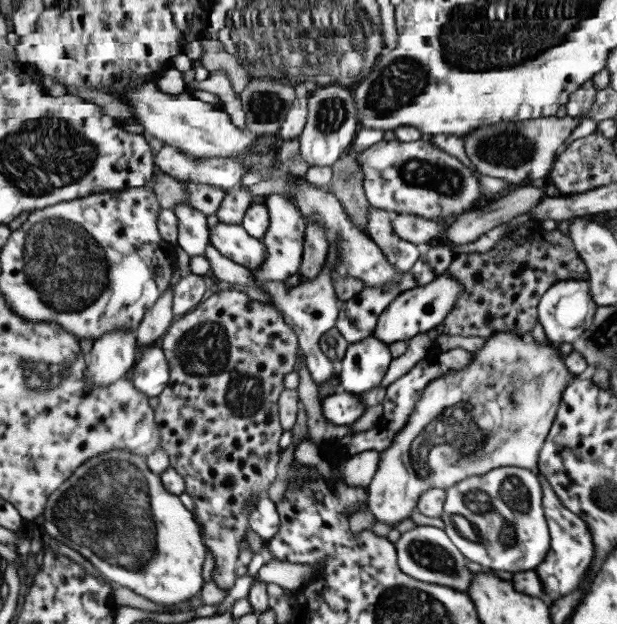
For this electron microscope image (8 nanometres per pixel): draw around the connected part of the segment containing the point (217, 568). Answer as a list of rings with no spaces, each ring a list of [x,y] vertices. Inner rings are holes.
[[[235,289],[208,293],[201,302],[197,303],[197,306],[194,306],[191,312],[177,317],[168,327],[165,336],[158,343],[168,366],[168,379],[163,390],[157,395],[158,403],[154,409],[154,423],[157,427],[159,441],[158,447],[163,449],[168,456],[169,467],[174,468],[174,471],[183,477],[184,494],[192,498],[193,512],[197,515],[197,519],[201,521],[202,543],[213,556],[211,581],[219,588],[229,590],[238,578],[235,575],[235,567],[238,563],[239,543],[248,529],[249,511],[246,502],[252,498],[252,494],[264,496],[269,484],[275,480],[275,466],[277,466],[281,453],[277,441],[283,431],[278,421],[277,401],[279,393],[284,389],[283,377],[293,370],[293,364],[295,364],[295,354],[297,354],[298,347],[297,335],[285,324],[285,321],[271,304],[253,300],[245,295],[243,291]]]

